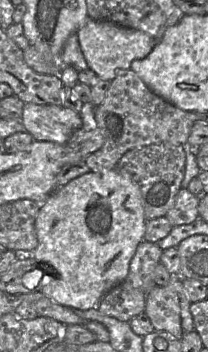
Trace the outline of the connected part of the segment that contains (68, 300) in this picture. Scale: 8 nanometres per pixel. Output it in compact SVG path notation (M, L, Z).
M117 168L91 171L56 189L40 207L36 219L38 245L33 252L38 263L45 266L42 288L37 292L71 309L98 309L104 295L127 279L130 262L144 239L146 222L139 186Z

